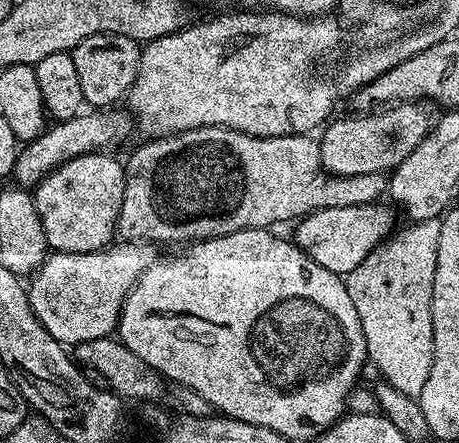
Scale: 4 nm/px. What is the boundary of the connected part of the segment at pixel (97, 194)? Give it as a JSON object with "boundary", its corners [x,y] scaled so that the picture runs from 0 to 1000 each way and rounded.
{"boundary":[[[196,345],[146,361],[135,377],[122,377],[98,397],[70,433],[85,497],[94,503],[100,544],[115,567],[198,571],[222,567],[227,558],[248,546],[255,492],[264,488],[268,436],[272,433],[272,379],[261,357],[244,359],[242,352],[224,348],[233,345]]]}

